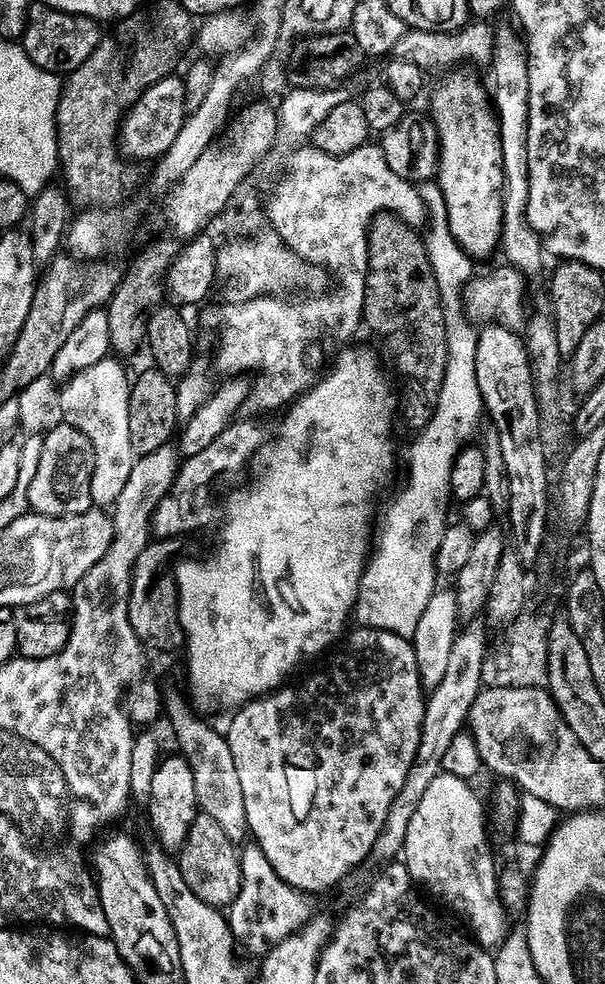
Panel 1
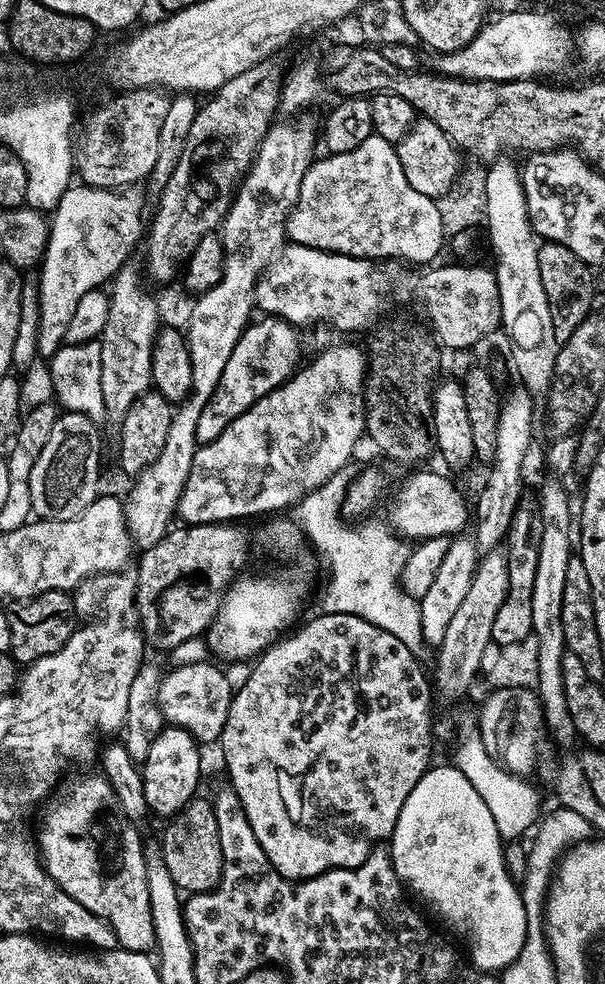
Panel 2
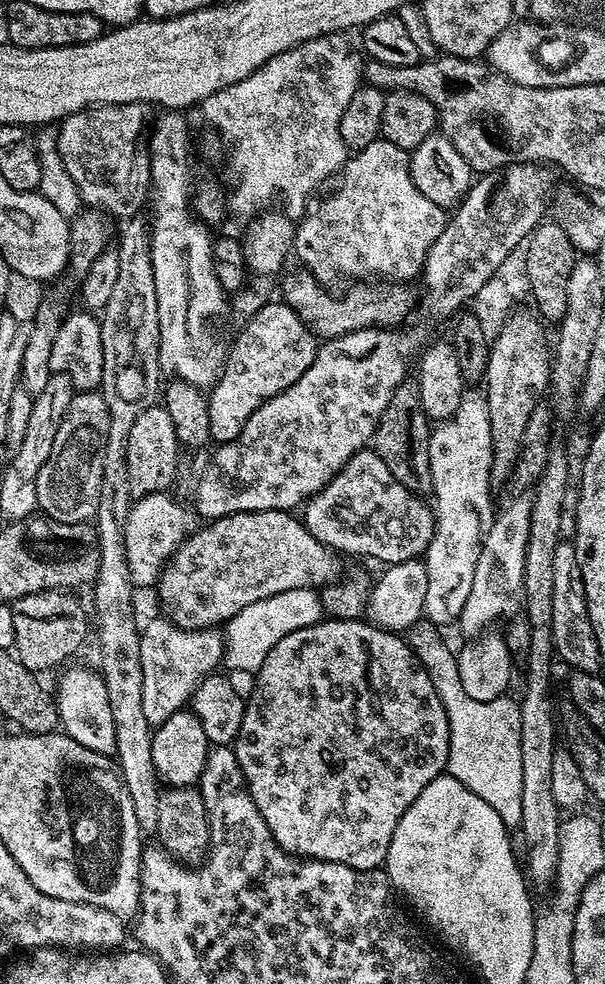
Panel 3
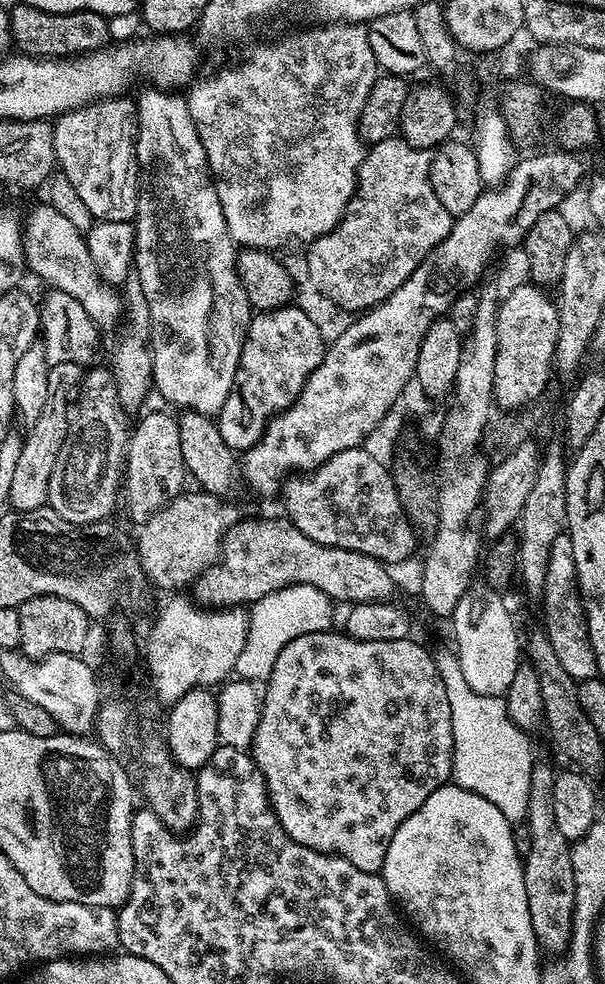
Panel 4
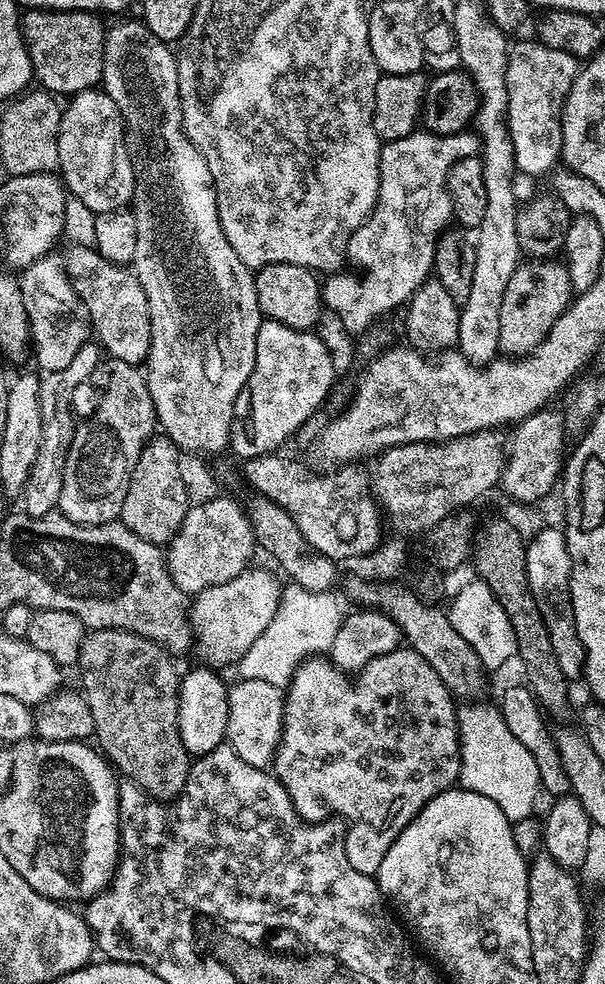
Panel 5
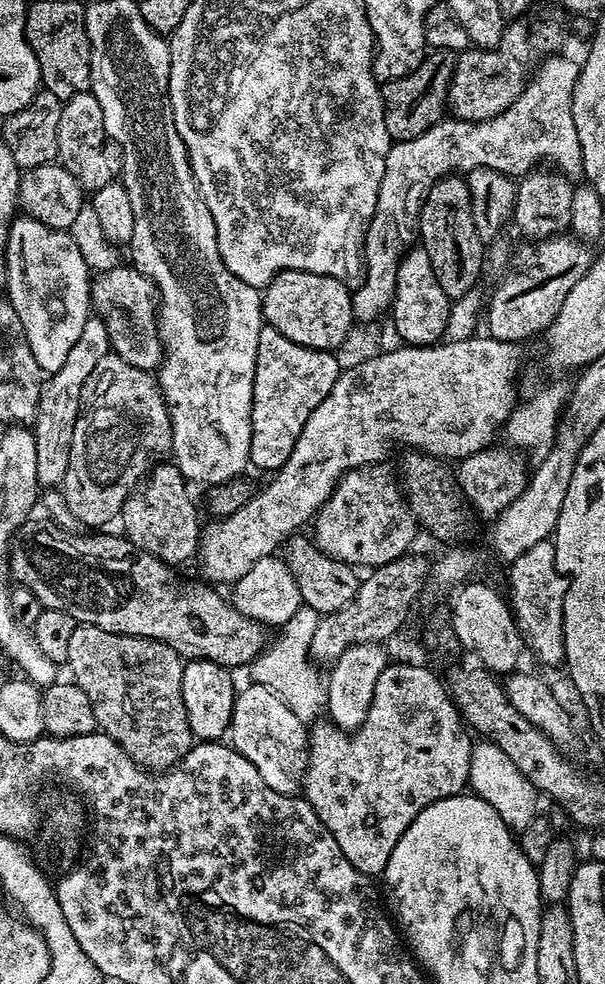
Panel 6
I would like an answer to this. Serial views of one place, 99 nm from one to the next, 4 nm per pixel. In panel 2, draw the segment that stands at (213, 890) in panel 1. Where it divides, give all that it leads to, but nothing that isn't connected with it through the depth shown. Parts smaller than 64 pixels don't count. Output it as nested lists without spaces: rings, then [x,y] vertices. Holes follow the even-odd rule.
[[[193,798],[179,814],[171,817],[164,828],[164,840],[160,844],[160,855],[170,870],[176,887],[184,894],[210,892],[218,887],[224,876],[224,855],[218,834],[216,806],[211,799]]]

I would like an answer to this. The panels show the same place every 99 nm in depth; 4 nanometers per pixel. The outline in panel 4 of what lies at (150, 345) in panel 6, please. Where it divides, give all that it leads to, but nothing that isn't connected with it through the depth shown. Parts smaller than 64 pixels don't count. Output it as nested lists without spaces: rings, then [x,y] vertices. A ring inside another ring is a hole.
[[[41,202],[29,216],[23,217],[22,231],[27,271],[30,270],[38,279],[45,280],[49,289],[70,294],[70,298],[78,301],[82,310],[90,314],[101,333],[108,334],[122,324],[125,313],[121,293],[113,285],[105,284],[98,270],[94,270],[87,239],[63,214],[58,214],[58,210],[51,204]]]

